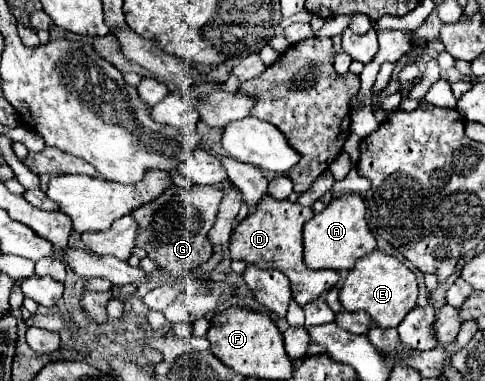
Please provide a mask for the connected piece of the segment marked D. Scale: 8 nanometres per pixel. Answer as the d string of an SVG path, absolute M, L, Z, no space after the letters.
M264 196L256 212L250 212L248 218L234 228L230 238L230 258L244 260L246 264L256 264L260 268L274 268L286 274L292 286L294 300L300 306L308 304L308 300L322 298L328 290L332 290L338 284L340 274L336 270L312 270L302 260L302 226L312 216L312 208L292 204L290 200L274 200L270 196Z

